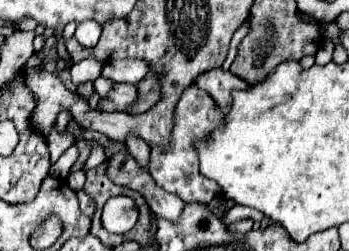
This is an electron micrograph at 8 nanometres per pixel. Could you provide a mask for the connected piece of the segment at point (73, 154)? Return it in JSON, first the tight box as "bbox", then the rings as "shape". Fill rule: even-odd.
{"bbox":[50,146,78,180],"shape":[[[70,146],[70,148],[66,150],[66,154],[50,168],[50,176],[64,180],[64,178],[70,174],[70,168],[72,168],[72,164],[74,164],[76,160],[78,160],[78,148],[76,148],[76,146]]]}

